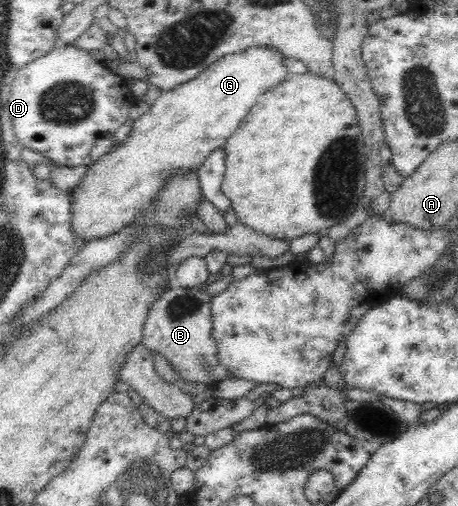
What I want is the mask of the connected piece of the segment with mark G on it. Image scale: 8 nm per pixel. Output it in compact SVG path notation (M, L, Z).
M249 47L243 52L227 54L215 60L193 80L187 80L171 90L162 91L153 103L145 106L143 115L134 120L133 128L125 140L114 144L97 162L85 172L83 180L69 192L71 205L71 232L80 240L93 240L111 236L131 224L145 207L156 197L163 184L175 176L197 169L202 162L235 132L241 120L255 104L257 96L281 84L288 75L280 52L266 47Z

